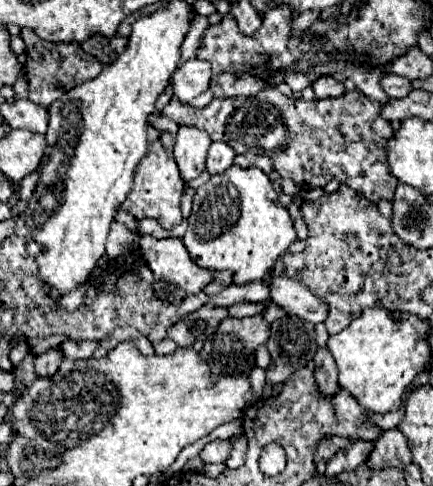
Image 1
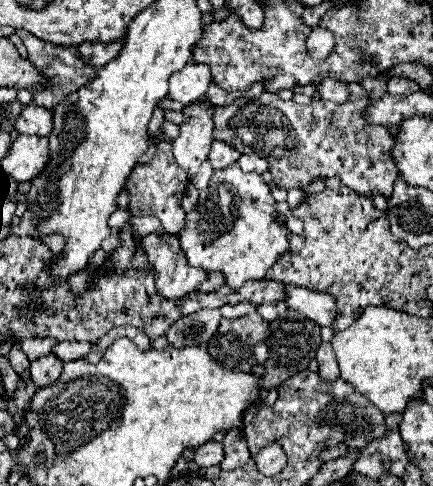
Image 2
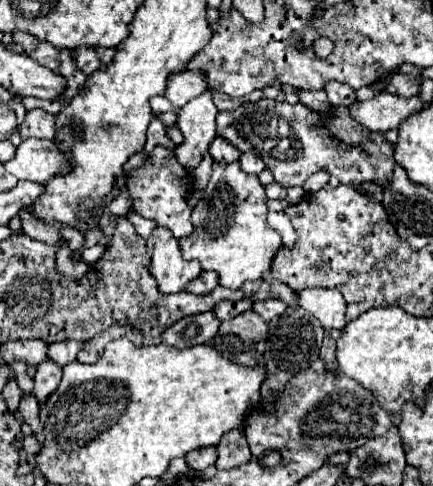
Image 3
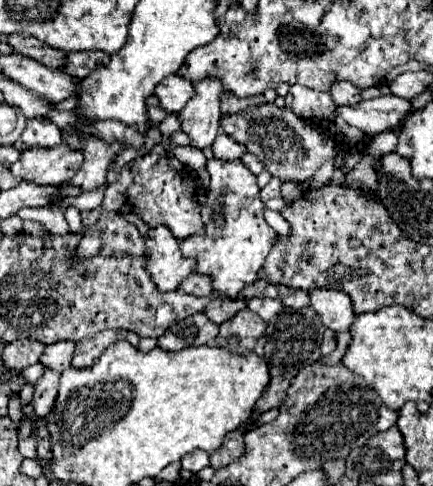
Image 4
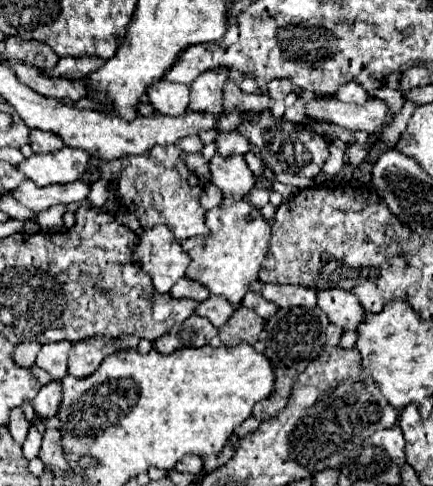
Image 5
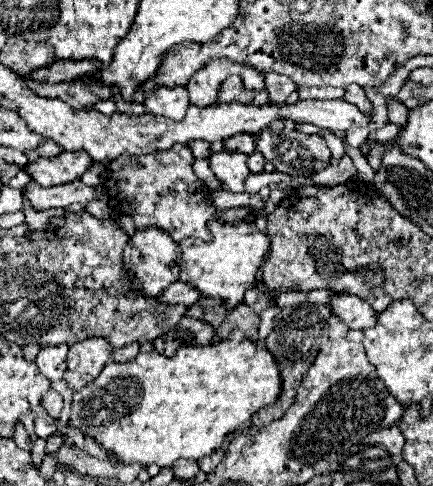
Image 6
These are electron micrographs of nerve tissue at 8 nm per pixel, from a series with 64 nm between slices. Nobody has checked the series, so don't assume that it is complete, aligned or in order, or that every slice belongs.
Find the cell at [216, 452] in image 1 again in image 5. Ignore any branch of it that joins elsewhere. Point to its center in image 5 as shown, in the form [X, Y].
[191, 464]

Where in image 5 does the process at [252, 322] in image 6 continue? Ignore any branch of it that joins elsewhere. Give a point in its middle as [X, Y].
[244, 327]

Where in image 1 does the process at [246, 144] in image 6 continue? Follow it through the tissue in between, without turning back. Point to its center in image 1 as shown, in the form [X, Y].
[220, 160]

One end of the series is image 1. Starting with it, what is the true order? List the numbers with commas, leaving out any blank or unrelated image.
1, 2, 3, 4, 5, 6

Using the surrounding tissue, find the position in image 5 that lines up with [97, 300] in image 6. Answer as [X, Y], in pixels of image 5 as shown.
[97, 300]

